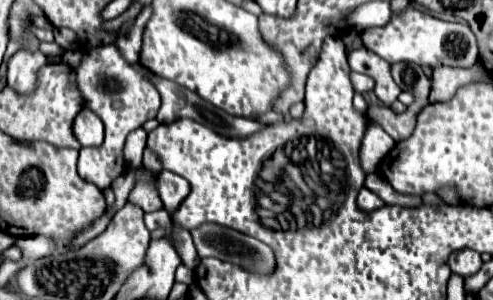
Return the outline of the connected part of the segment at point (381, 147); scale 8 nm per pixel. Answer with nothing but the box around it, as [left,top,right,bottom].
[359,118,395,174]

